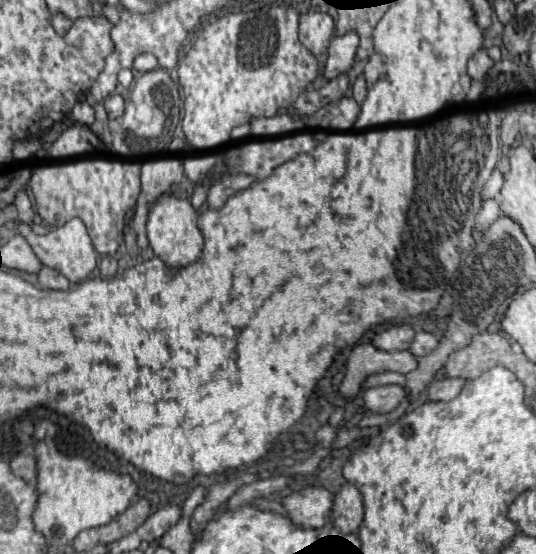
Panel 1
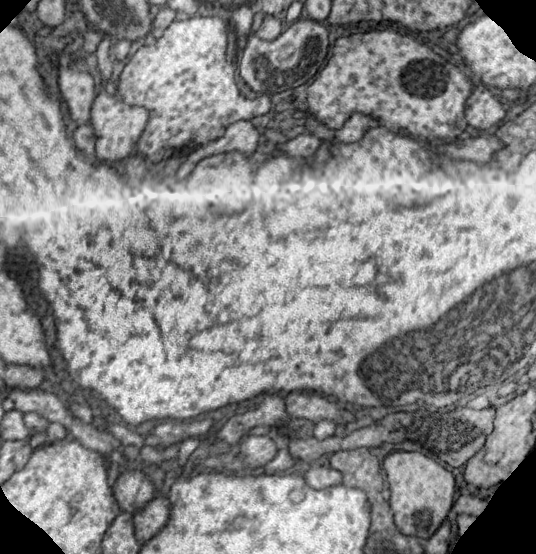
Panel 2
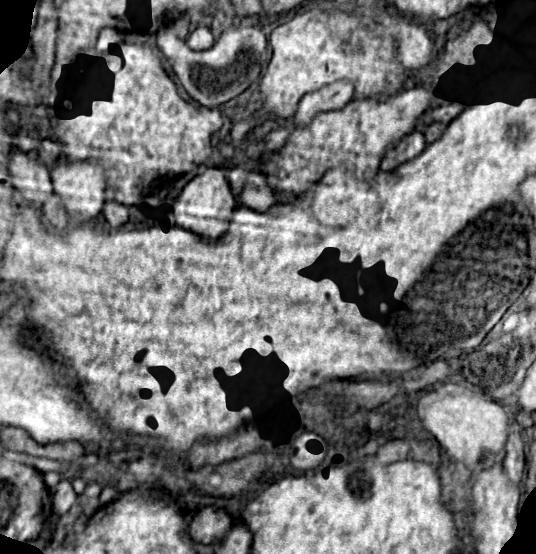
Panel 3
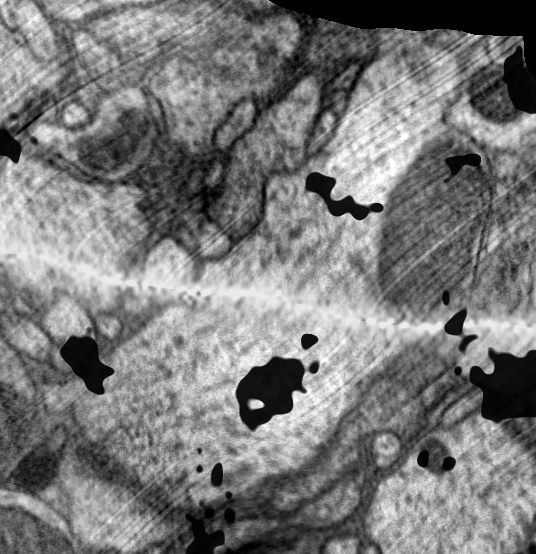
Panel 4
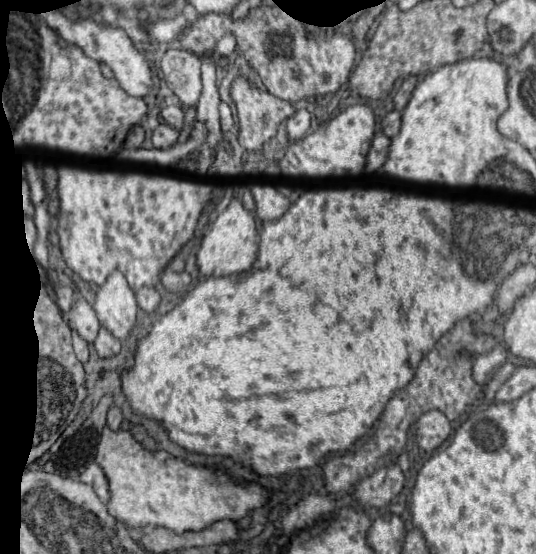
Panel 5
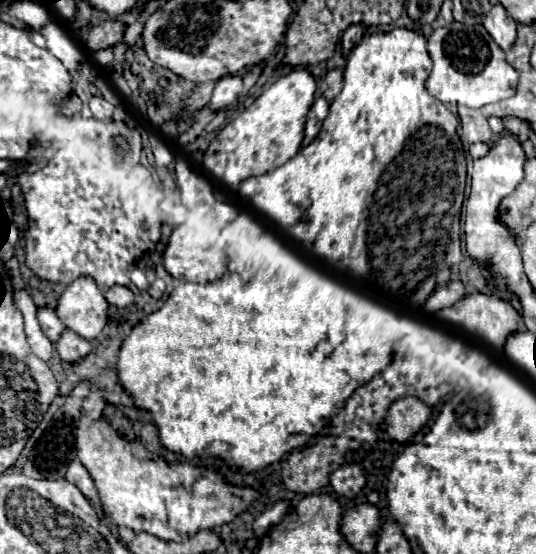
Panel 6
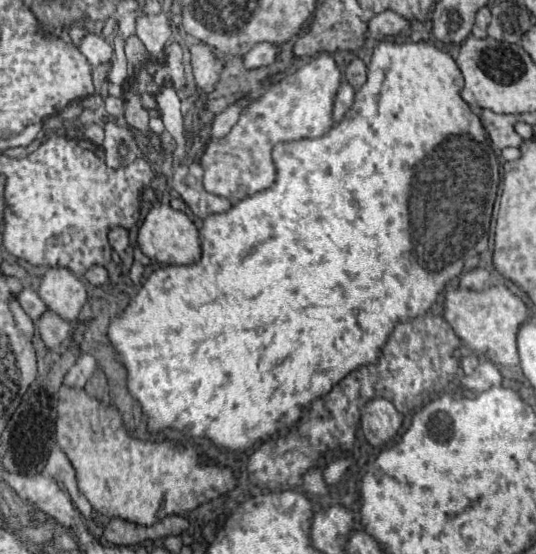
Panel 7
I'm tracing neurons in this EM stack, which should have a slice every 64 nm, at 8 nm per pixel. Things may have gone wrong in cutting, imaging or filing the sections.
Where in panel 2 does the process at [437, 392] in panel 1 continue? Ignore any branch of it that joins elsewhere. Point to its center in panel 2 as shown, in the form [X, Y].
[321, 477]

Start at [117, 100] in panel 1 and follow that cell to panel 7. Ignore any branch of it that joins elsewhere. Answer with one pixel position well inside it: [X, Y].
[115, 107]

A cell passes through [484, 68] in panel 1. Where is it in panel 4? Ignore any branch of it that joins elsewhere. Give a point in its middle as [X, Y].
[480, 60]

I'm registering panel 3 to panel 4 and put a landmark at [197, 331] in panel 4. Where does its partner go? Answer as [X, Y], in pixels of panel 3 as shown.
[198, 263]

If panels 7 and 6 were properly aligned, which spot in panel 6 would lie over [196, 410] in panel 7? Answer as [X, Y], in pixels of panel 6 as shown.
[222, 422]

